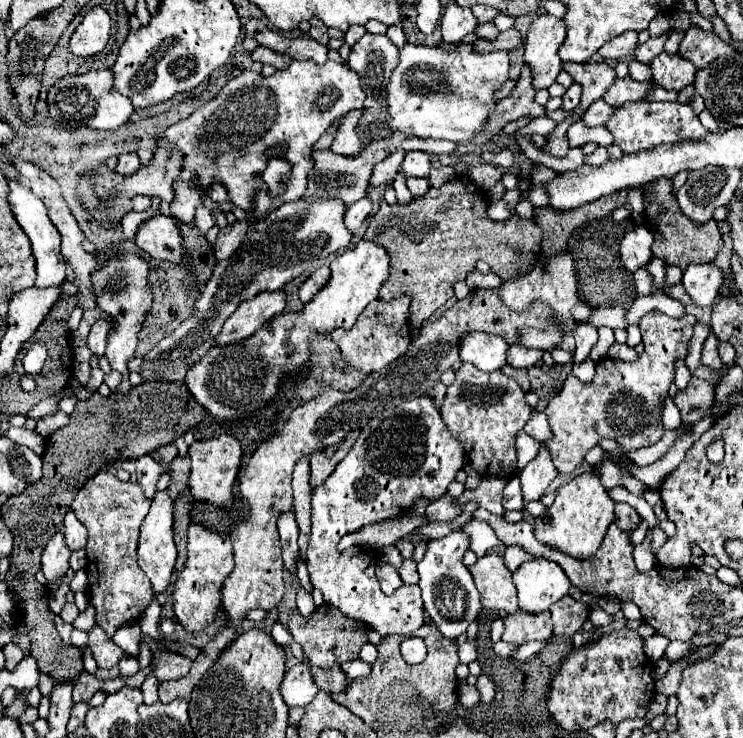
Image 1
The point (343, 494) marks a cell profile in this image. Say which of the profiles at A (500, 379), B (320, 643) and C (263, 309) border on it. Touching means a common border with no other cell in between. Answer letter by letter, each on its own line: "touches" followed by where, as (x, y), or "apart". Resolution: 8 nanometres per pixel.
A: touches (453, 434)
B: touches (347, 615)
C: apart

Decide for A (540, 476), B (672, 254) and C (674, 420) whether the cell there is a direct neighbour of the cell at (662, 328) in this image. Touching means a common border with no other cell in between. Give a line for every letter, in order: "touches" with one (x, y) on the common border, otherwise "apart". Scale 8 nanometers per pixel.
A: touches (551, 458)
B: apart
C: touches (662, 412)

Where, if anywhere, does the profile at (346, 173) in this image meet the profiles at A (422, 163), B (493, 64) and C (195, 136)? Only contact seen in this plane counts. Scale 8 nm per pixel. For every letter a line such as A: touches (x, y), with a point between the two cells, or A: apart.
A: touches (418, 150)
B: touches (426, 137)
C: touches (310, 172)

